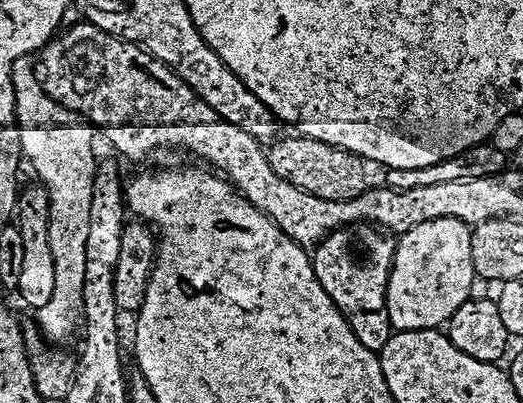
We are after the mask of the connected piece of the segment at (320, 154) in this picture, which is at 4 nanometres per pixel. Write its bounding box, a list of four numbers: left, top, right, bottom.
[268,135,366,201]

